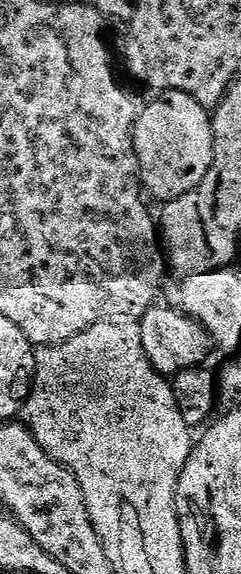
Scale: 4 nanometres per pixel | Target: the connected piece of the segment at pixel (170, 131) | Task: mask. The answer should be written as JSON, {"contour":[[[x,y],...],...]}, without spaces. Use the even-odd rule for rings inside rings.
{"contour":[[[179,90],[165,91],[147,110],[143,109],[134,123],[134,147],[138,157],[140,181],[147,191],[150,190],[161,200],[178,198],[187,194],[206,179],[210,165],[214,159],[214,128],[212,114],[207,107],[199,104],[193,94],[185,94]]]}

